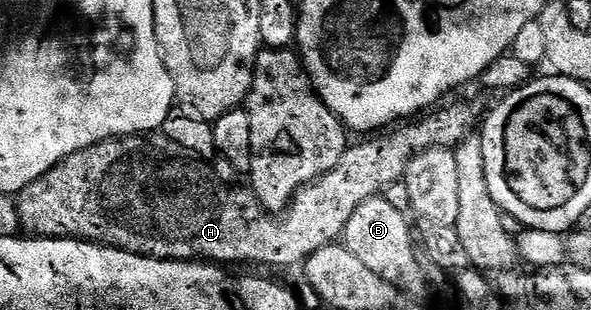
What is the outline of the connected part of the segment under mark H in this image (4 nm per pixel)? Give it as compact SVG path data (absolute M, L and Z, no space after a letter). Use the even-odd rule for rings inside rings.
M466 101L445 105L375 136L378 137L375 141L362 139L359 145L351 144L344 155L340 155L340 163L336 163L332 171L302 186L285 211L277 215L266 212L258 196L249 188L238 189L222 182L215 175L213 164L181 152L172 139L155 131L134 133L130 137L110 137L68 155L17 194L18 217L27 234L37 234L42 239L85 239L103 247L123 249L126 253L155 257L161 261L248 261L252 265L271 265L274 269L301 266L320 247L335 244L345 234L348 219L352 219L352 211L356 211L360 203L385 194L385 189L397 181L399 184L405 178L408 163L417 153L429 149L453 149L479 128L480 113L478 117L476 106Z

